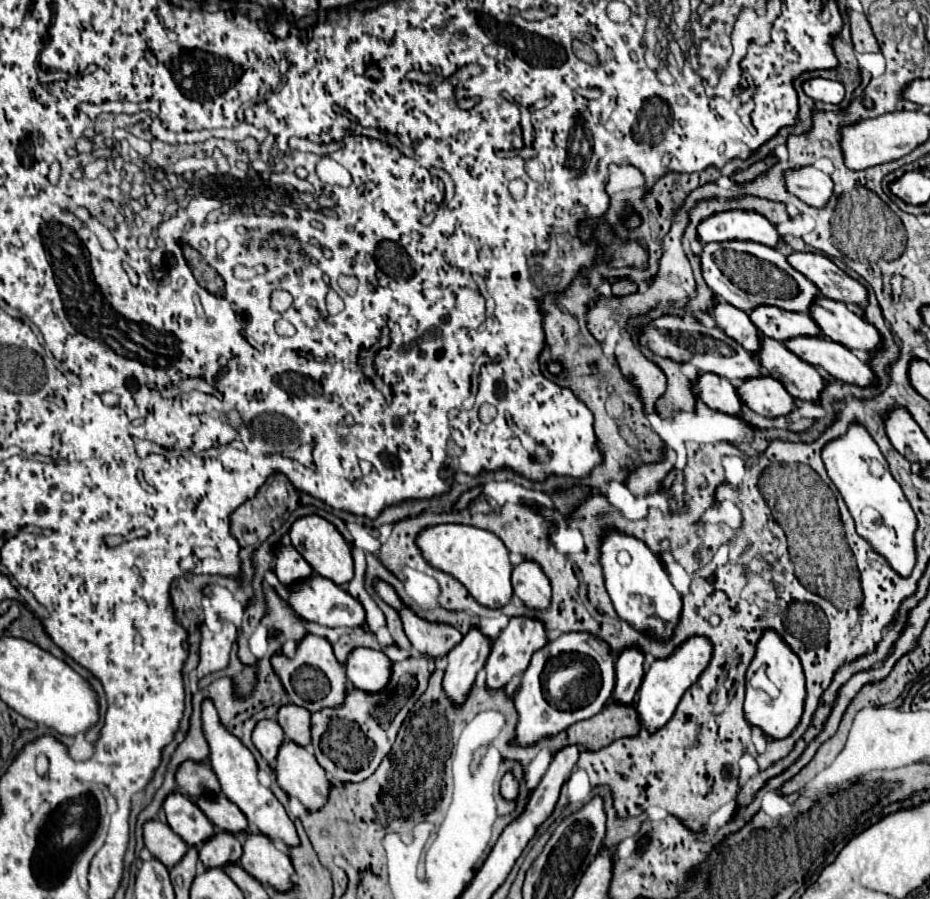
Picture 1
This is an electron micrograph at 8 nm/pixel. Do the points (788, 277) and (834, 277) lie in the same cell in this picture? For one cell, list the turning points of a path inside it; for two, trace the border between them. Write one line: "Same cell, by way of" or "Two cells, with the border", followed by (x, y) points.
Two cells, with the border (787, 257), (789, 265), (805, 275), (809, 281), (815, 283), (823, 297)

